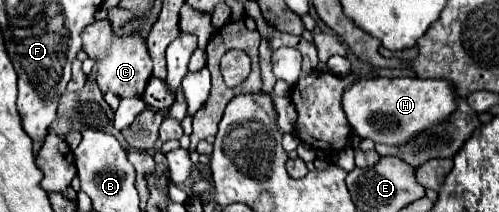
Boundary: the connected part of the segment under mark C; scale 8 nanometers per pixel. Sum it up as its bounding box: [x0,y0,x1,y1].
[82,20,152,98]

